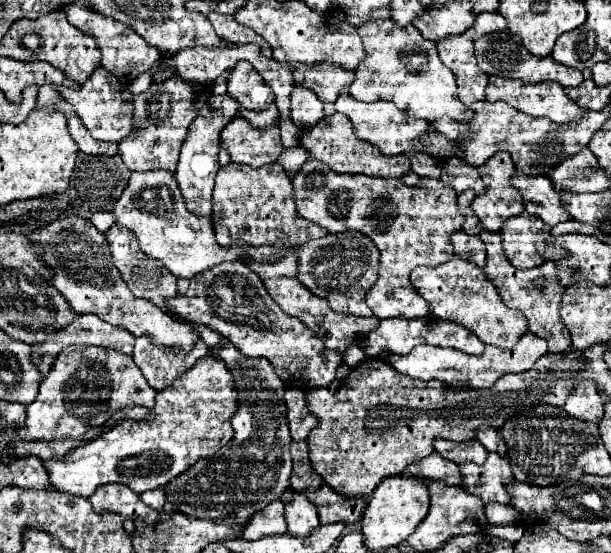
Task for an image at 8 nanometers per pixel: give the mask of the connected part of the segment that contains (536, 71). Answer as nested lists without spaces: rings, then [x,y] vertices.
[[[501,30],[495,34],[483,34],[475,40],[475,58],[479,62],[479,68],[489,76],[501,76],[501,78],[515,78],[523,82],[559,82],[561,86],[579,86],[583,82],[583,74],[575,68],[567,68],[563,64],[557,64],[551,56],[539,58],[533,56],[521,42],[517,34],[511,34],[511,30]]]

